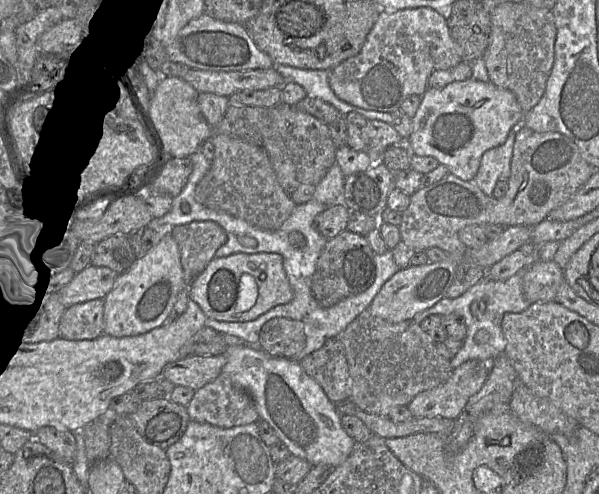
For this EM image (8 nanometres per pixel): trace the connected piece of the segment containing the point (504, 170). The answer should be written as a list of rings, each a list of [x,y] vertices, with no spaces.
[[[512,129],[506,141],[483,153],[478,172],[472,180],[486,195],[493,196],[496,183],[507,181],[511,174],[511,159],[516,136]]]

